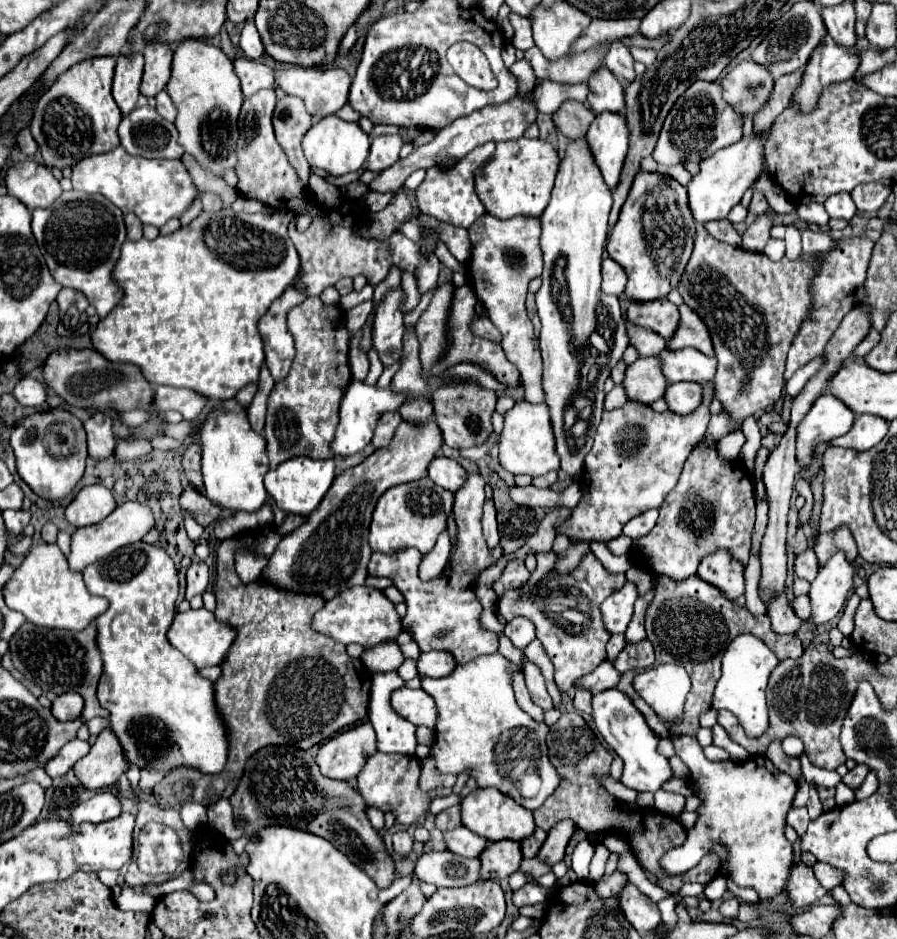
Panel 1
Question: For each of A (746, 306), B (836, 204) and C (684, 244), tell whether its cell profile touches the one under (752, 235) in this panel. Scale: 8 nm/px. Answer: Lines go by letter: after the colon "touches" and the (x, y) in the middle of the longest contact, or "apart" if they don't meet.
A: touches (750, 251)
B: apart
C: apart

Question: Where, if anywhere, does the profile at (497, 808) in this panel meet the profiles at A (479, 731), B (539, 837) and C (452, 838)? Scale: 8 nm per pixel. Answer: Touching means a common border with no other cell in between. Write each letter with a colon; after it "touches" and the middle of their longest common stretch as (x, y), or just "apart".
A: touches (507, 795)
B: touches (529, 836)
C: touches (475, 832)

